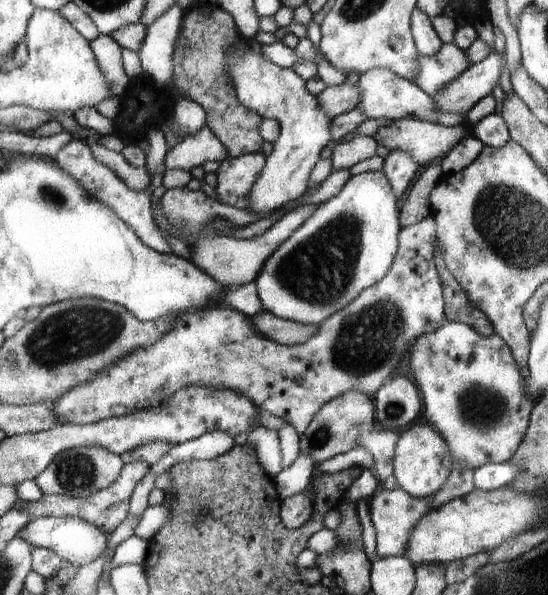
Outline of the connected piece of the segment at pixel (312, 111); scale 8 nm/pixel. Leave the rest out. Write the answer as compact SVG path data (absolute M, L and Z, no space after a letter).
M254 38L240 42L240 46L230 52L232 56L228 58L228 64L232 66L232 82L236 84L240 104L256 112L260 118L276 120L281 126L277 149L250 188L250 204L246 208L258 218L264 218L307 192L312 168L319 163L322 150L332 145L331 118L322 112L318 98L308 92L307 82L294 72L294 68L274 64L264 56L262 44Z

